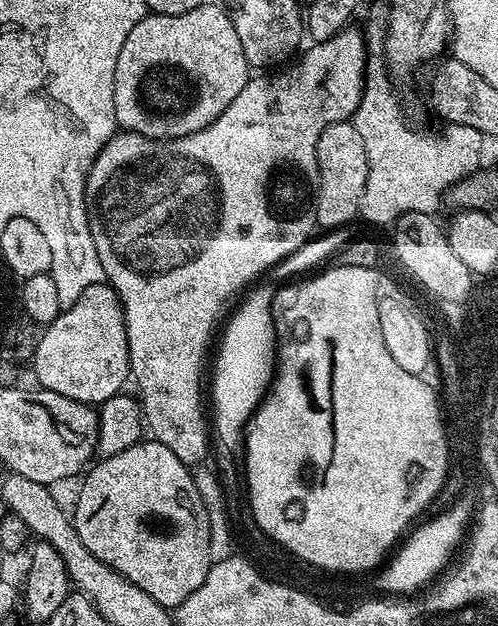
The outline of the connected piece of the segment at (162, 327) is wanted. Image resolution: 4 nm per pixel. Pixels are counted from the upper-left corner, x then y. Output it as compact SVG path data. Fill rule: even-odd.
M346 27L331 39L310 44L310 49L305 54L302 52L284 71L250 76L243 91L239 91L239 95L235 95L235 99L231 99L227 111L223 111L223 115L219 115L219 119L215 119L215 123L203 127L203 131L195 131L191 135L182 137L170 137L167 141L156 141L138 133L118 131L99 151L95 163L91 163L89 168L89 174L85 180L84 205L87 207L91 239L95 239L95 251L99 255L99 263L103 263L105 281L112 285L113 290L119 295L121 306L125 312L129 371L132 380L134 382L137 380L135 393L139 398L141 414L144 417L144 428L151 434L152 440L163 443L163 447L168 447L180 461L190 467L200 466L204 462L201 460L204 459L205 452L209 449L209 437L211 441L211 425L210 422L209 425L205 422L207 405L206 402L205 405L201 402L201 368L205 365L205 352L209 349L209 336L212 335L213 328L217 325L217 316L220 315L221 308L244 285L252 286L258 280L256 277L264 269L265 272L272 270L274 265L279 264L284 257L290 257L297 249L302 249L306 241L314 236L315 226L308 219L297 221L297 225L277 225L277 221L272 221L269 213L265 213L265 177L269 177L269 169L273 169L273 165L277 165L277 161L281 161L281 157L289 157L289 161L297 161L297 165L317 165L319 135L323 135L323 131L331 123L350 120L359 107L361 96L364 93L366 50L362 30L353 28Z

